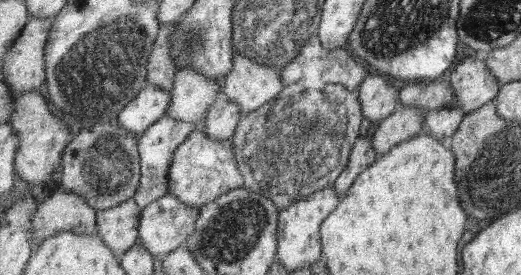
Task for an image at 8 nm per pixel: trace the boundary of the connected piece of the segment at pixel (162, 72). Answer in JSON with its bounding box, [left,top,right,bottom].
[147,20,180,91]

